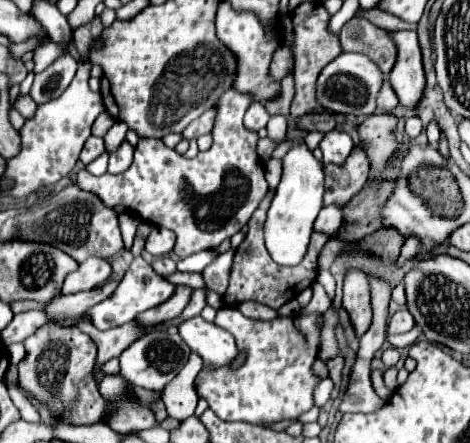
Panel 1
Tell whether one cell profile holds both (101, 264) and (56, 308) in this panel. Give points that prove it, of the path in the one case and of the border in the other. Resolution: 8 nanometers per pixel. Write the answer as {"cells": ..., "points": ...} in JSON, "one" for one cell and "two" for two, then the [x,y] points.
{"cells":"two","points":[[61,293],[69,295],[76,294],[77,292],[93,290],[93,288],[96,288],[97,286],[100,286],[101,284],[104,284],[108,281]]}

